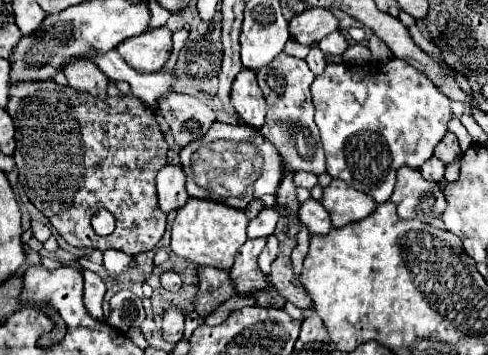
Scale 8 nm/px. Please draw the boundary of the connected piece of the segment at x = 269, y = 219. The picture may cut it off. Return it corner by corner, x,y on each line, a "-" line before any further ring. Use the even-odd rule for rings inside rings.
265,207
255,219
249,221
247,227
247,237
249,239
259,239
259,237
269,237
275,231
279,213
275,207

